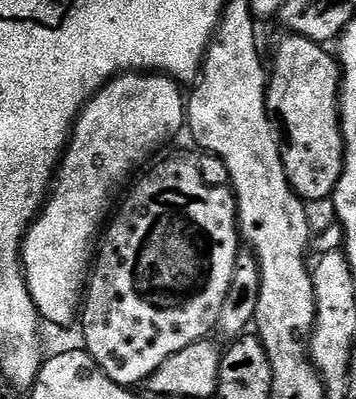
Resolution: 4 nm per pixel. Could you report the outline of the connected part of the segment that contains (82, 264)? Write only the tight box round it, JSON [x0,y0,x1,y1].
[20,72,187,326]

